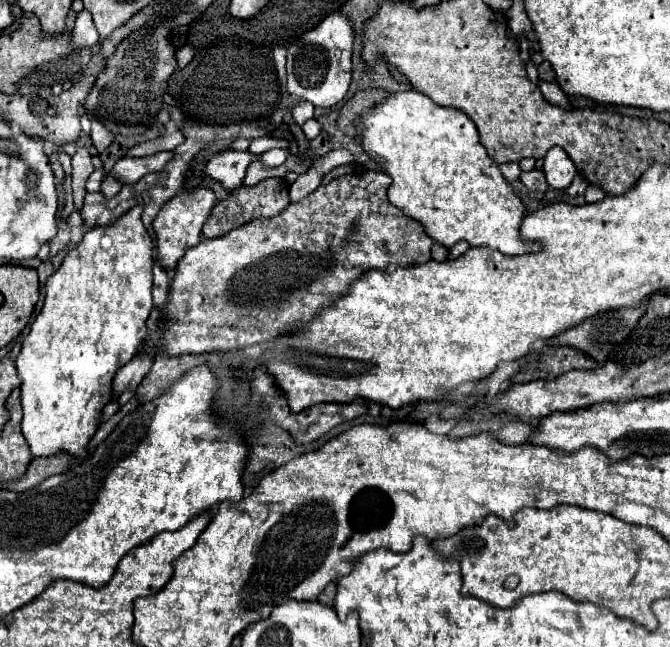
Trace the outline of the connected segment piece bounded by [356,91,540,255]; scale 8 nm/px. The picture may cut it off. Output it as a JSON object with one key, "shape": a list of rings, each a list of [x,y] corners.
{"shape":[[[402,91],[390,95],[376,109],[362,115],[356,129],[362,137],[364,151],[372,159],[382,161],[384,171],[392,177],[388,201],[402,209],[402,213],[410,219],[418,221],[426,229],[426,233],[446,249],[450,249],[458,241],[496,247],[506,255],[524,255],[540,247],[538,243],[522,239],[520,225],[526,207],[514,193],[512,185],[504,179],[498,165],[492,163],[484,145],[478,141],[478,129],[474,121],[462,109],[436,105],[428,95],[420,91]]]}

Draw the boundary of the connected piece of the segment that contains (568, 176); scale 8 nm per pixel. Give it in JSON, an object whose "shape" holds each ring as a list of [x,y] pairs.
{"shape":[[[554,147],[548,151],[544,159],[544,175],[552,189],[568,189],[576,173],[576,165],[572,159],[568,159],[566,153],[562,153],[562,149]]]}

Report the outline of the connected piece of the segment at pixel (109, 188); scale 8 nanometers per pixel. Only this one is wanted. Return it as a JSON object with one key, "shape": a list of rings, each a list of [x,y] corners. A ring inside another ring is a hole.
{"shape":[[[110,175],[110,177],[106,177],[106,179],[102,181],[102,193],[104,193],[106,197],[114,197],[120,189],[122,189],[122,187],[120,187],[120,181],[118,181],[118,179],[114,179],[112,175]]]}

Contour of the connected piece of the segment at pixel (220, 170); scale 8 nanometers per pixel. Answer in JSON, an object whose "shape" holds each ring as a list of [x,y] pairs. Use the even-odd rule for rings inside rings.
{"shape":[[[224,151],[220,155],[212,155],[206,163],[206,173],[222,183],[226,191],[234,191],[242,185],[242,179],[246,175],[246,167],[252,161],[260,161],[260,155],[254,155],[250,151]]]}

